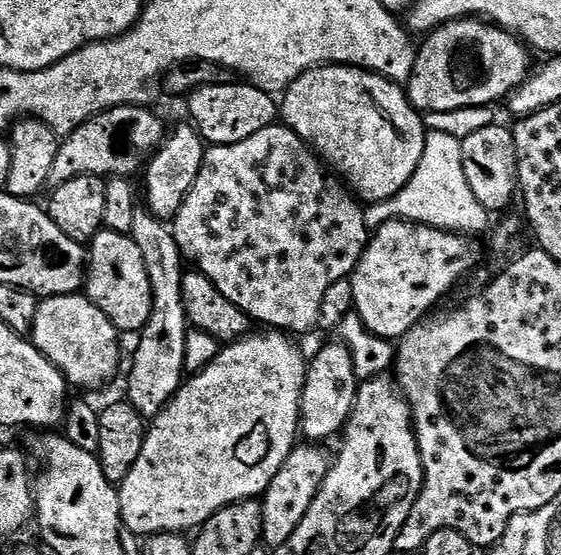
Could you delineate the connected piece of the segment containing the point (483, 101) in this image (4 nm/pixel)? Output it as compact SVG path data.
M460 18L439 26L419 43L406 93L415 110L424 114L492 106L528 79L533 69L531 56L521 39L479 18Z

